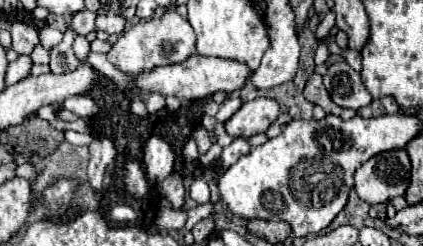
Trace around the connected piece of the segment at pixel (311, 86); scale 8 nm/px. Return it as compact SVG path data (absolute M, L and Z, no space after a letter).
M316 73L306 81L304 97L306 97L310 103L320 105L326 113L330 113L330 115L338 115L338 117L344 120L351 119L356 115L356 111L338 107L336 103L332 103L332 99L330 99L328 91L326 91L326 89L324 89L324 85L322 85L322 77L320 77L320 75L316 75Z

